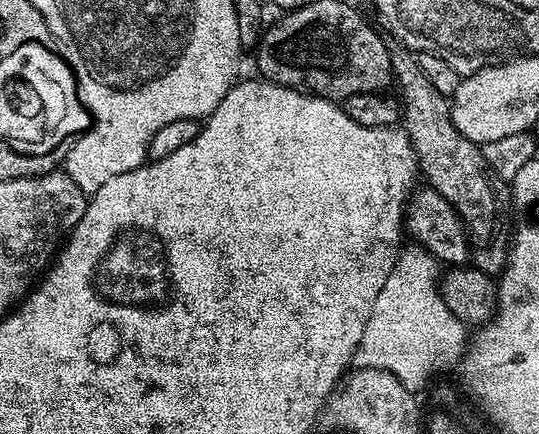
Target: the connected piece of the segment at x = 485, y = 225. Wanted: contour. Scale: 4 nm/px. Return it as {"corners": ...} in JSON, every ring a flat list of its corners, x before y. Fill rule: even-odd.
{"corners":[[398,44,392,45,390,51,393,82,396,87,399,85,401,126,415,150,422,177,427,177,426,185,449,200,461,216,473,251,473,266,483,273,498,276,503,273,511,255,511,187,492,170,482,149,457,132,451,119,449,99,429,84,425,72,421,72,418,57,406,46]]}

